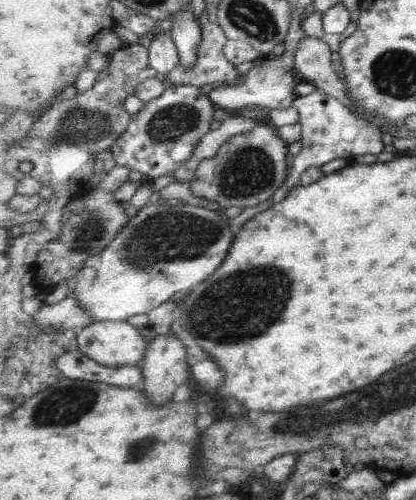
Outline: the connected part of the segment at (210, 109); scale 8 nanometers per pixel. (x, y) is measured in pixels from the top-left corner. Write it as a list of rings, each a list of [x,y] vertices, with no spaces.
[[[168,87],[161,97],[146,102],[145,107],[131,117],[128,130],[114,142],[110,153],[116,165],[138,171],[148,180],[153,181],[162,175],[173,175],[193,158],[198,142],[209,134],[217,108],[210,100],[209,93],[206,95],[200,87]]]

